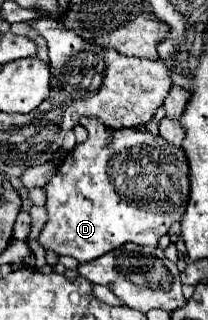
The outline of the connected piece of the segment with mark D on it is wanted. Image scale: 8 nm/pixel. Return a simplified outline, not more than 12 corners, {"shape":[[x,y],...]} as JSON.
{"shape":[[81,117],[39,243],[93,261],[157,245],[189,201],[183,147]]}

